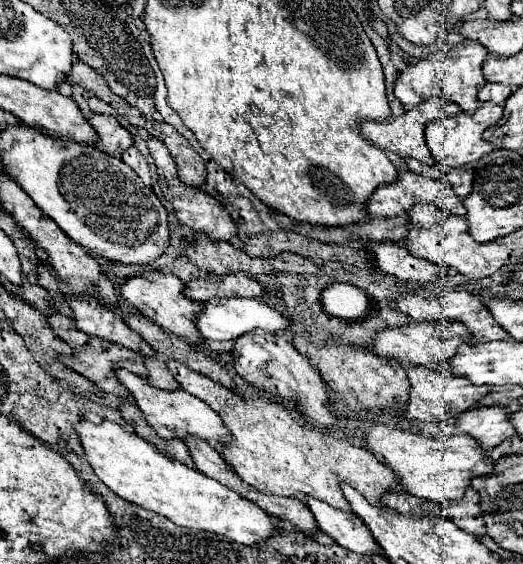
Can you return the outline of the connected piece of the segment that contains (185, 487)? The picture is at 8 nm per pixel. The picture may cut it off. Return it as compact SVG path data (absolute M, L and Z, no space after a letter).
M81 419L75 425L75 433L81 439L85 457L95 475L115 495L147 511L159 513L171 519L175 525L225 535L243 545L255 545L271 537L275 531L281 531L275 525L277 519L255 507L251 501L243 499L235 491L203 475L201 471L167 457L155 447L149 447L145 439L135 433L123 431L123 427L117 423L101 421L95 425L87 419Z

